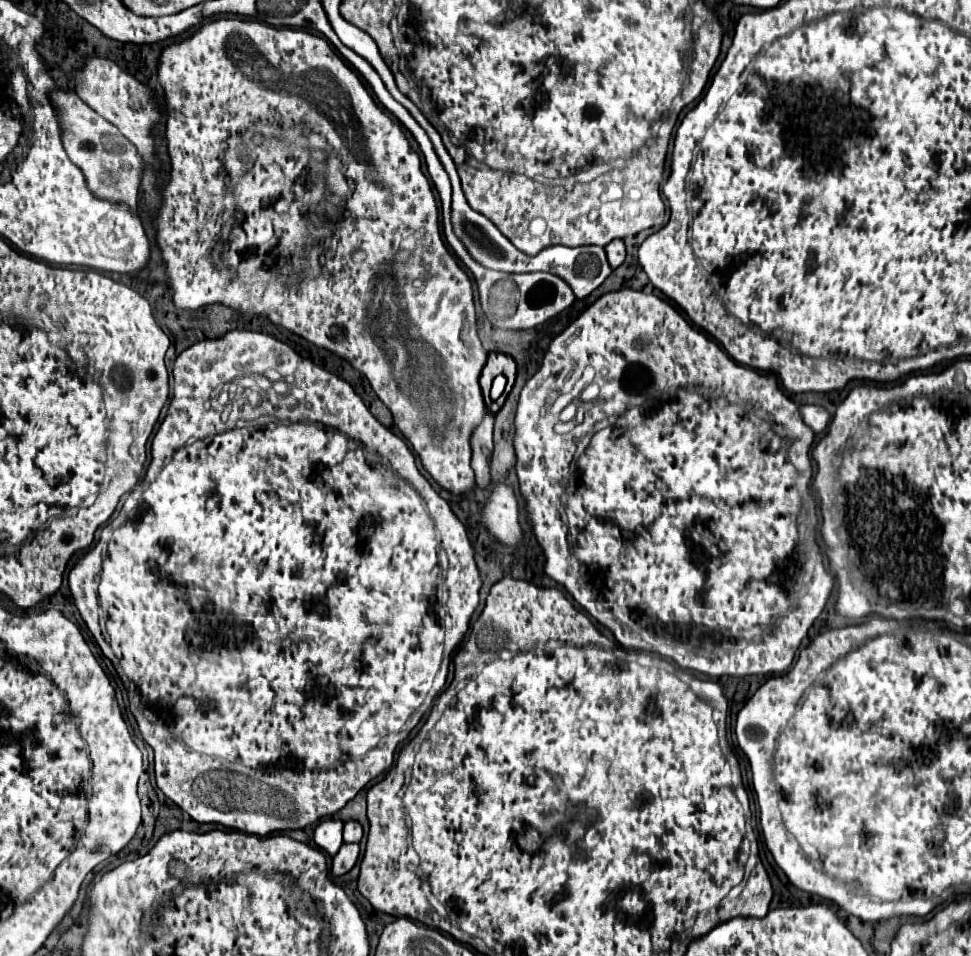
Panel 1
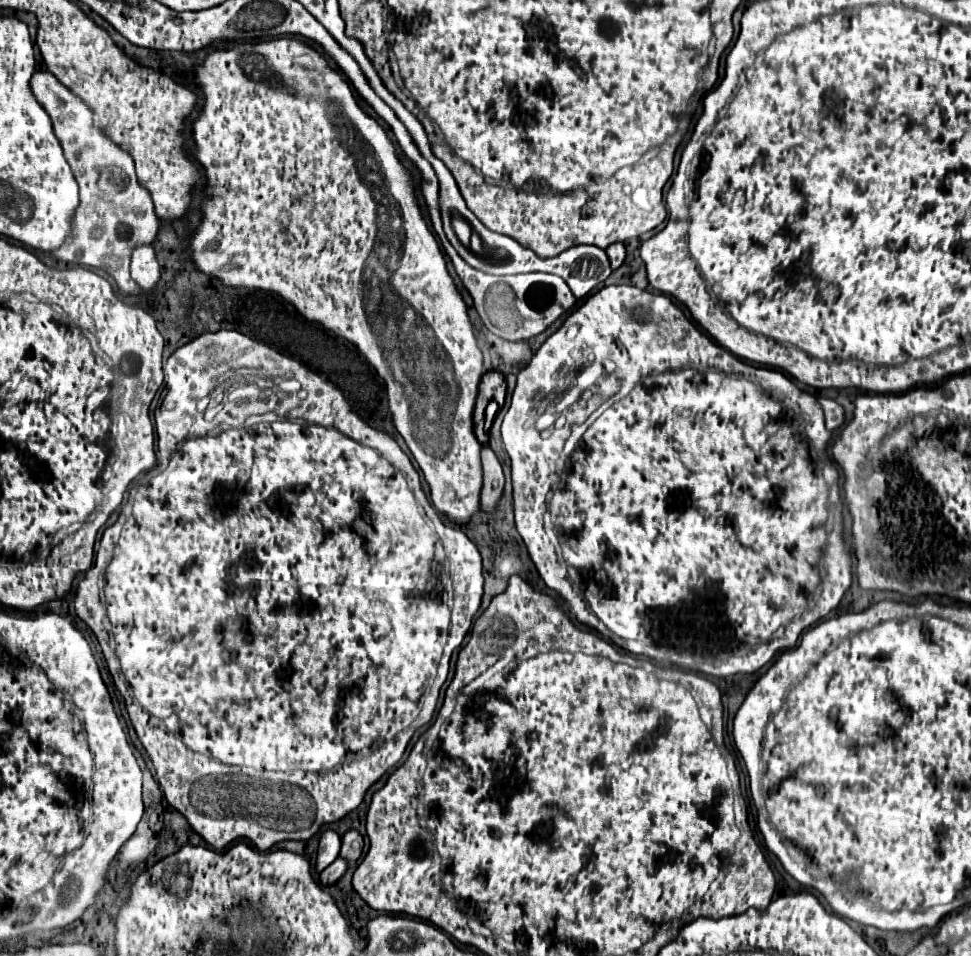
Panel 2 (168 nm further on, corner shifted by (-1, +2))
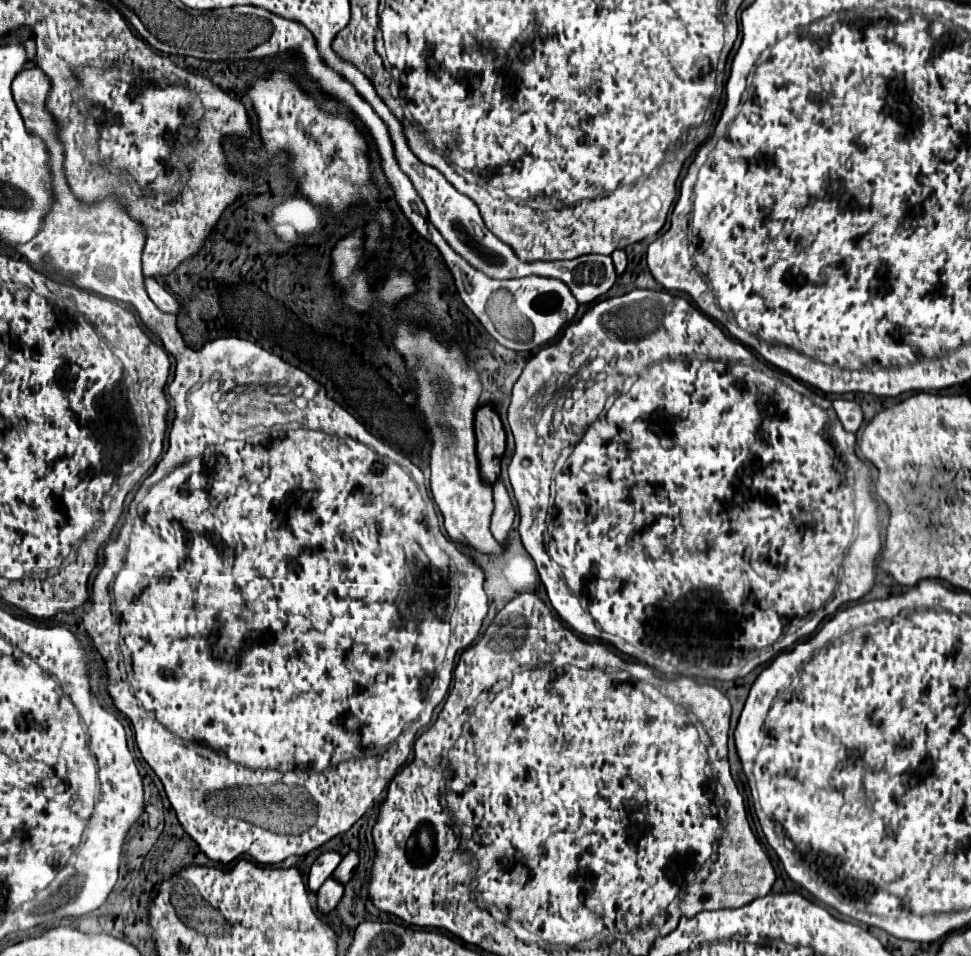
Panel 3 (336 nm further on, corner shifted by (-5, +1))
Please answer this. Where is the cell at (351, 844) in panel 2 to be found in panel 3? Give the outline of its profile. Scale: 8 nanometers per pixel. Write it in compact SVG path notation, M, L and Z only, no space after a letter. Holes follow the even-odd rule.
M348 853L348 855L340 861L340 865L336 867L336 871L334 871L334 879L336 879L338 883L346 885L346 883L352 879L356 867L358 867L358 857L356 857L356 853Z

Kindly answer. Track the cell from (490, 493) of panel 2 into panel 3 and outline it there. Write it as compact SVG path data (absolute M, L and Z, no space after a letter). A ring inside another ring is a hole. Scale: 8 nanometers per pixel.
M502 481L494 483L494 515L492 515L492 535L498 539L498 543L506 543L508 531L514 523L514 507L508 497L508 491Z

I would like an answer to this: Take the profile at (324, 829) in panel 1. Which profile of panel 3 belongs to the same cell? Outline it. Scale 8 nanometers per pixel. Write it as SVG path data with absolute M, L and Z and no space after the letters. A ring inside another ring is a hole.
M328 851L328 853L322 853L322 855L312 863L310 875L308 875L308 887L310 887L312 893L316 893L316 891L322 887L322 883L332 877L332 873L334 873L334 869L338 867L340 859L342 859L342 857L340 857L336 851Z

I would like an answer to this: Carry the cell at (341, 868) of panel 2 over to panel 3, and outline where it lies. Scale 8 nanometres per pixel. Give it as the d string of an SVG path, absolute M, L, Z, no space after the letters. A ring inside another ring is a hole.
M330 877L330 879L320 887L320 891L318 891L318 911L320 911L322 915L328 915L330 911L334 911L336 905L338 905L338 901L342 899L342 893L344 893L344 887L342 887L336 879Z

